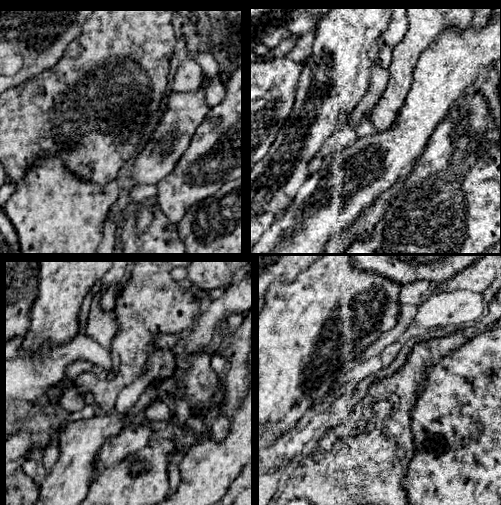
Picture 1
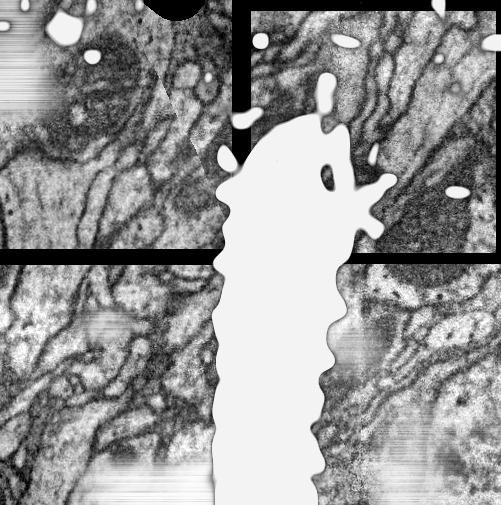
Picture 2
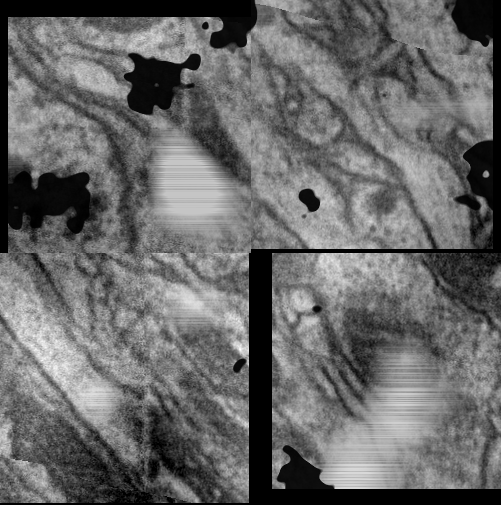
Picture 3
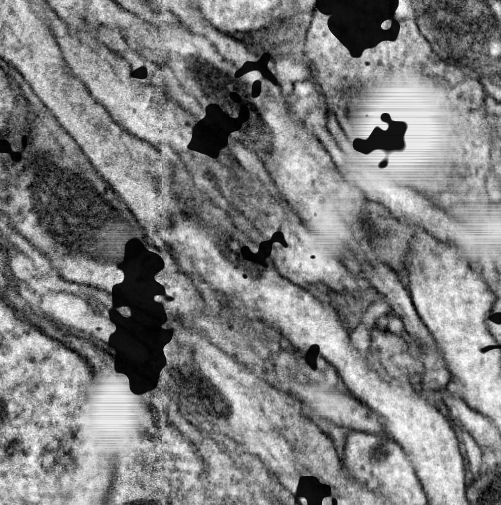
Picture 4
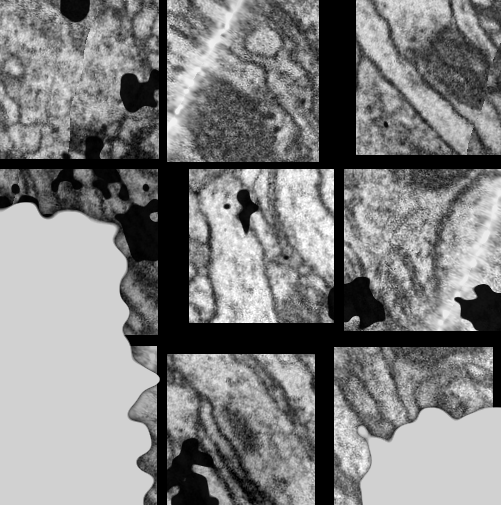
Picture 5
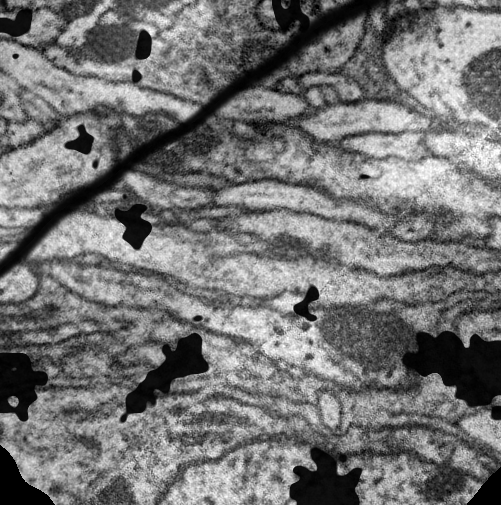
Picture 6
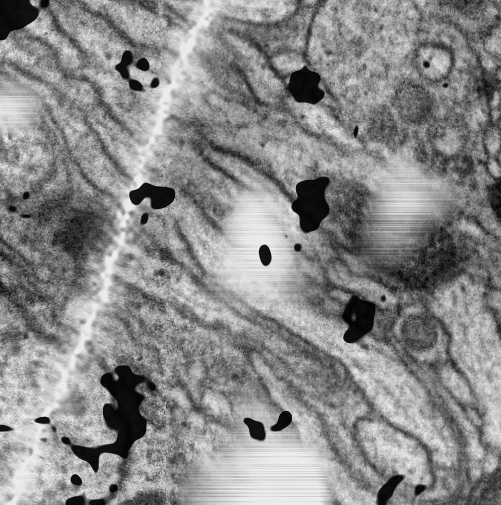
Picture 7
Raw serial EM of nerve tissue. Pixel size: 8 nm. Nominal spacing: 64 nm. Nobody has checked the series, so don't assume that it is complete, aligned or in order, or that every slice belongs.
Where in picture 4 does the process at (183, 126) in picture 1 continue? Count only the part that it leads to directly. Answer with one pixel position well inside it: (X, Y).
(305, 97)

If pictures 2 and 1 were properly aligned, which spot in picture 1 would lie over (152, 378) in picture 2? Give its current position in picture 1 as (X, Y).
(163, 387)

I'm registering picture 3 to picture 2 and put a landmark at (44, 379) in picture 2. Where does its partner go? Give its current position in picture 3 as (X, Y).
(457, 125)

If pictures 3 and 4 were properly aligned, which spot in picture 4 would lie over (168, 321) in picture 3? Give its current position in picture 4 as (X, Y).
(186, 74)

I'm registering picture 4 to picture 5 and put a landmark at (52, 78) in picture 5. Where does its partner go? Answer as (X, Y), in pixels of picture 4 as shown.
(394, 69)

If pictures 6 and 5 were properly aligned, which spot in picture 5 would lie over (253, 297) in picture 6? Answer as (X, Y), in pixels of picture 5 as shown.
(286, 412)

